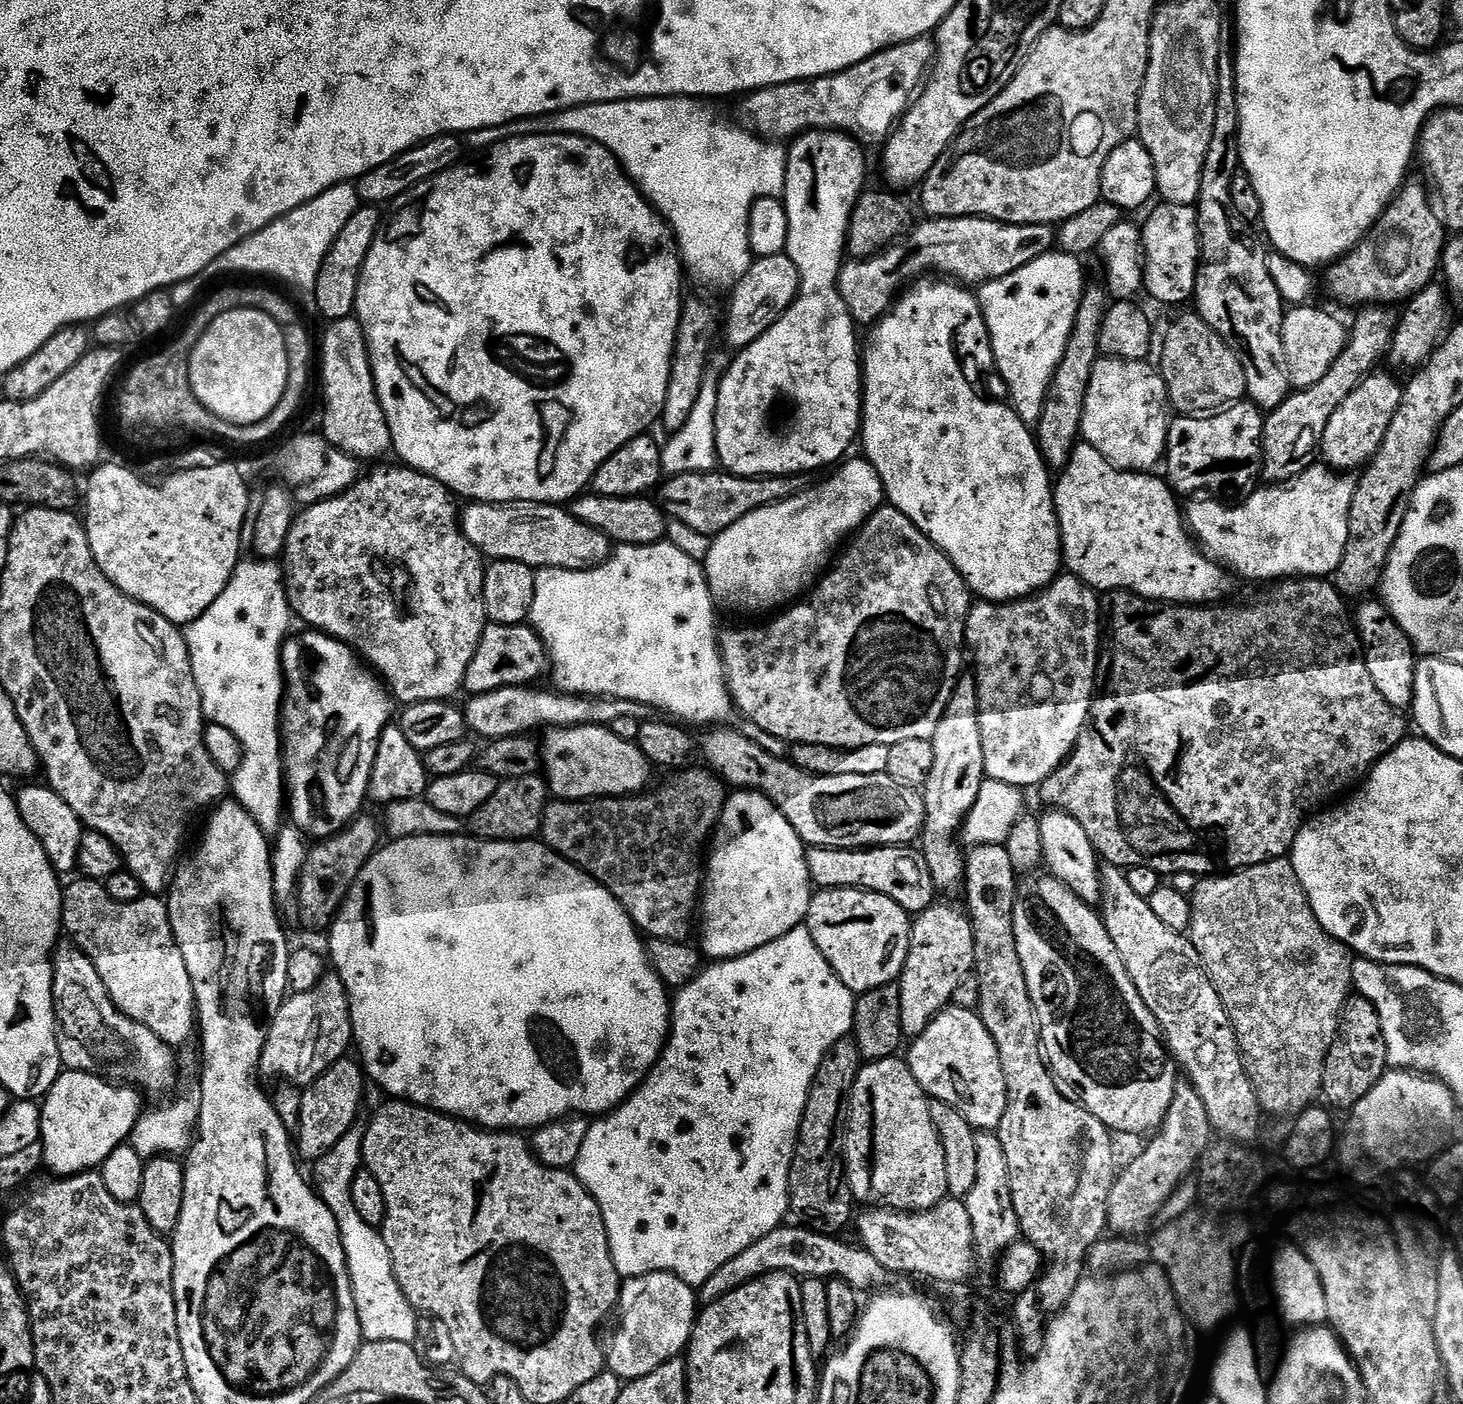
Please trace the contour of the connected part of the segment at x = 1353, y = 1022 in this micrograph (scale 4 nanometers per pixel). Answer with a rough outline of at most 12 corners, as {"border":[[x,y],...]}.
{"border":[[1349,995],[1323,1099],[1351,1110],[1389,1068],[1374,1002]]}

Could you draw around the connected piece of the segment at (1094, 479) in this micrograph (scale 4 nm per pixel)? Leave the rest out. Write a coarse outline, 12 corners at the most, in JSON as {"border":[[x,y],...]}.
{"border":[[1083,442],[1054,484],[1062,560],[1100,594],[1212,606],[1229,569],[1177,493]]}

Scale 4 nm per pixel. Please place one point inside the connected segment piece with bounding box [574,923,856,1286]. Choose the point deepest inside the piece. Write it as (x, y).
(693, 1167)

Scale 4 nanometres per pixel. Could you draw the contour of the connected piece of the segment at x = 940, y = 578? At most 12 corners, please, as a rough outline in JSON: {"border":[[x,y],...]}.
{"border":[[881,506],[799,602],[719,633],[788,746],[931,740],[974,603]]}

